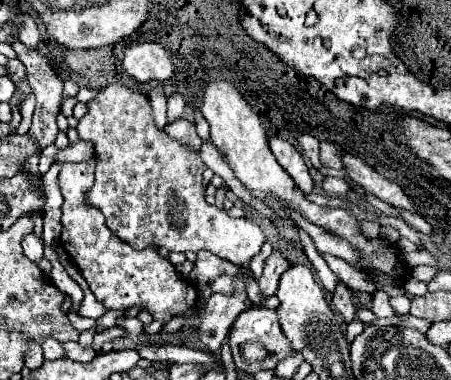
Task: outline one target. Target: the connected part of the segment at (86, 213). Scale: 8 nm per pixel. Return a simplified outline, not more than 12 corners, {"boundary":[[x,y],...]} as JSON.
{"boundary":[[95,159],[65,163],[65,251],[107,309],[161,323],[197,287],[155,249],[115,237],[85,203]]}

